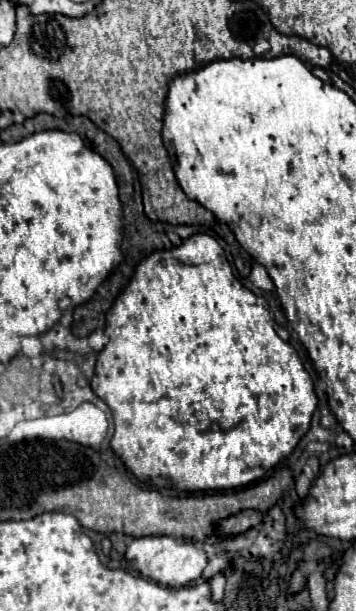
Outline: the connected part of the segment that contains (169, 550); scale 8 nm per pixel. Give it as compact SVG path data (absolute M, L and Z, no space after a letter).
M144 536L144 538L134 538L128 544L126 562L130 564L130 568L140 572L144 578L150 578L170 588L180 588L200 578L202 570L206 568L208 556L202 548L194 544L178 544L170 536Z

